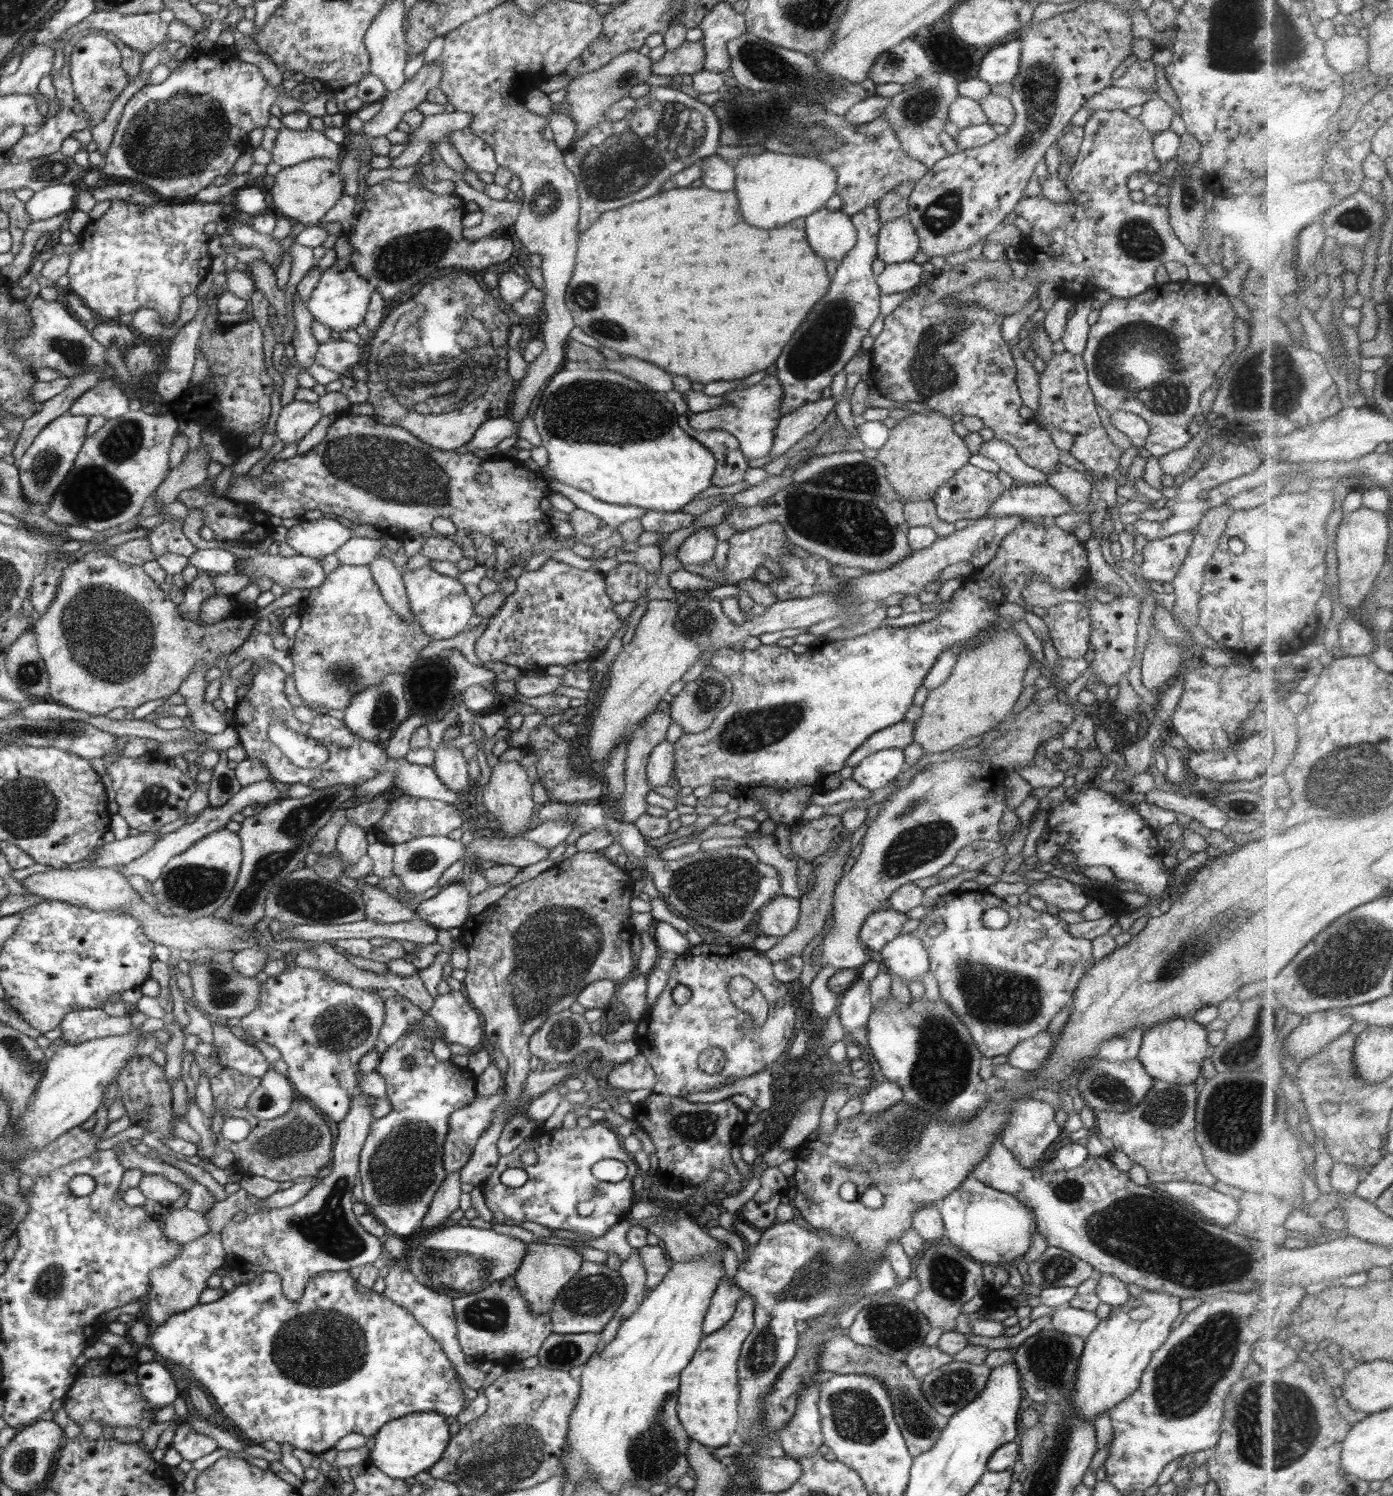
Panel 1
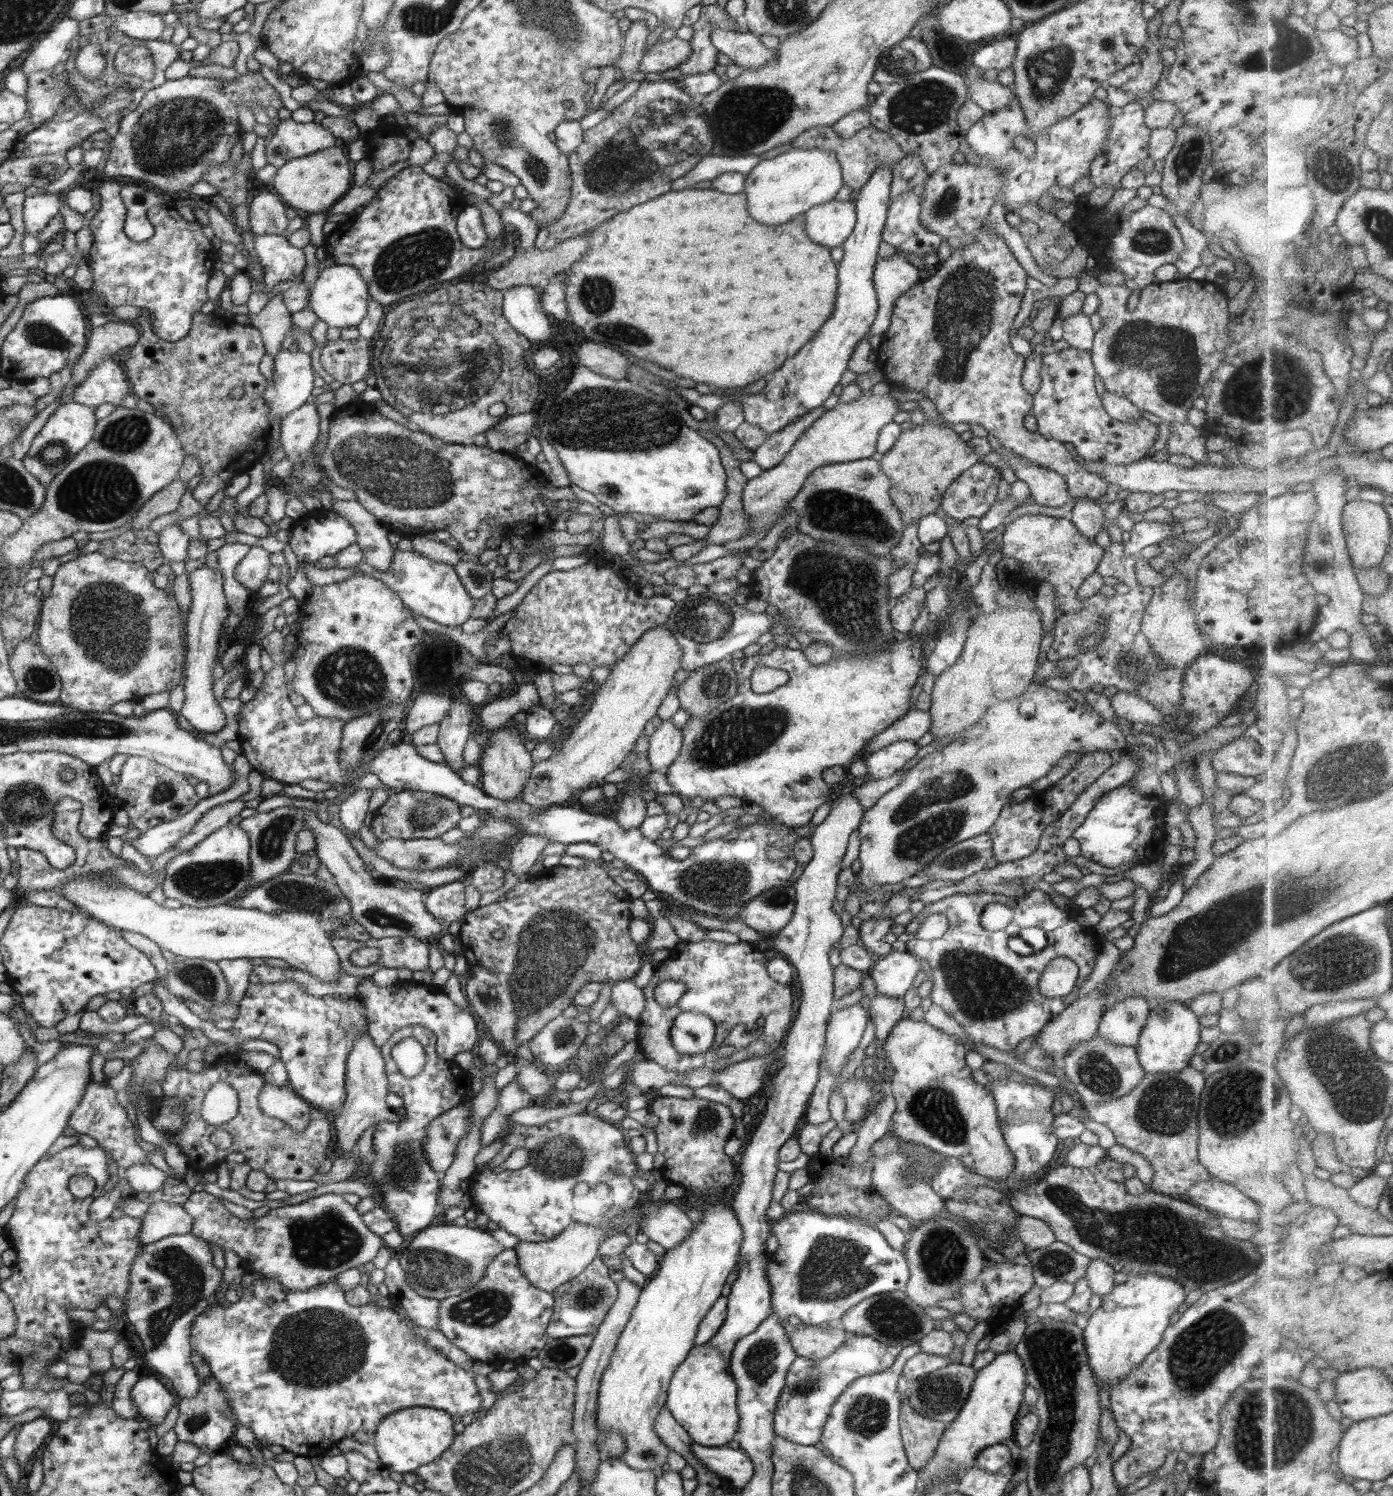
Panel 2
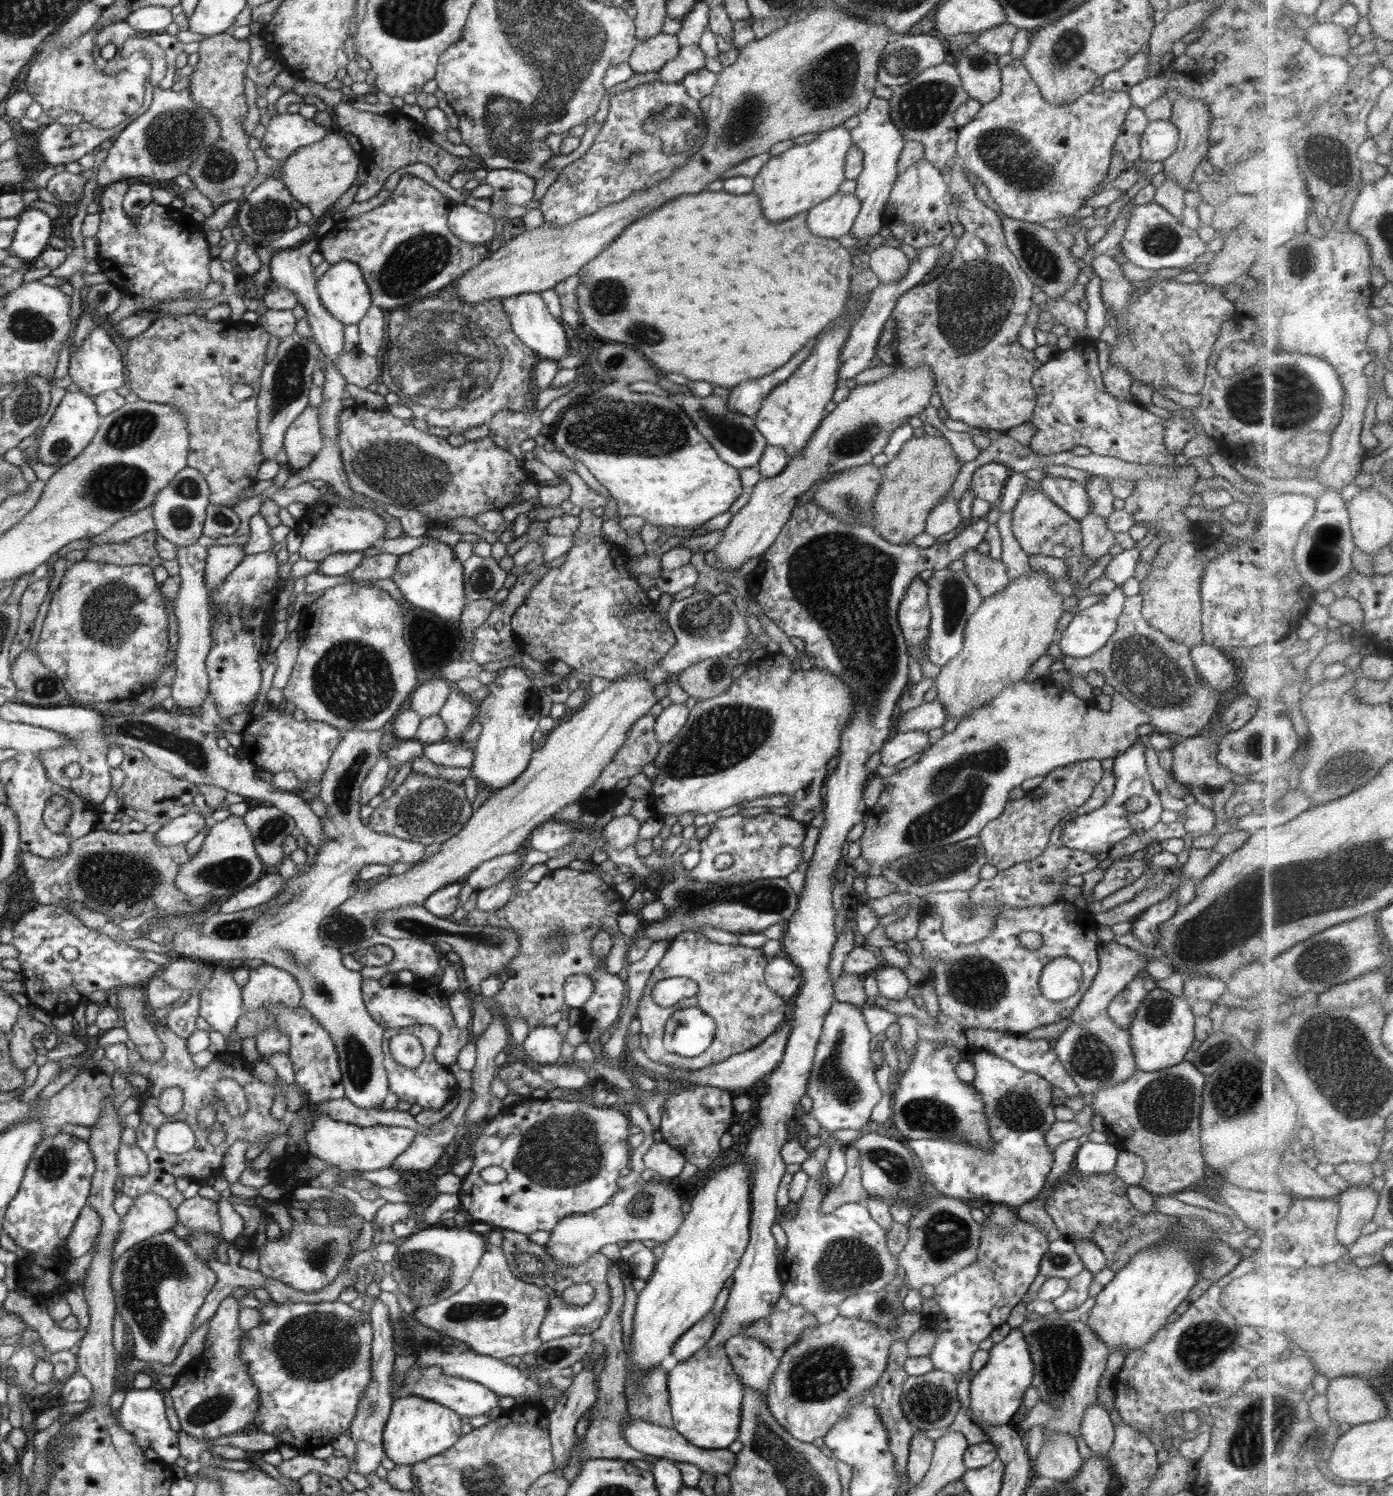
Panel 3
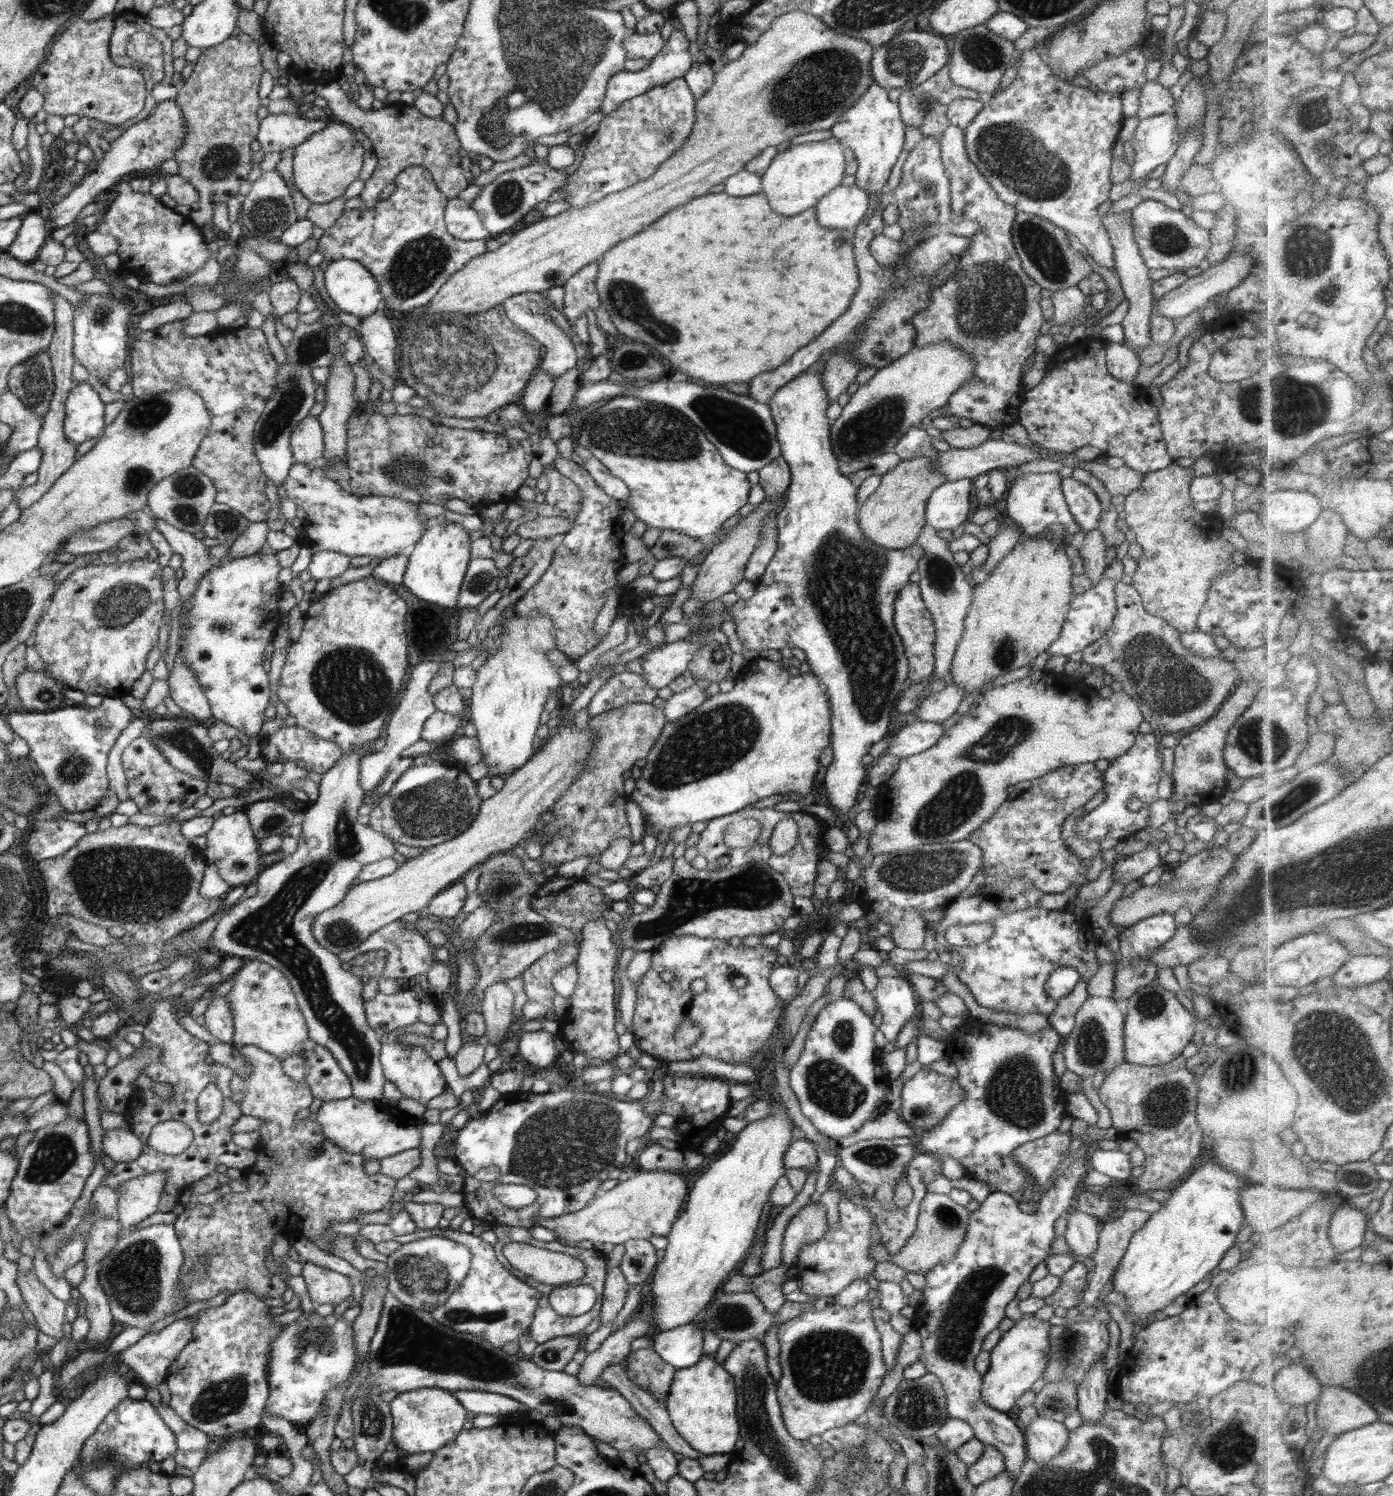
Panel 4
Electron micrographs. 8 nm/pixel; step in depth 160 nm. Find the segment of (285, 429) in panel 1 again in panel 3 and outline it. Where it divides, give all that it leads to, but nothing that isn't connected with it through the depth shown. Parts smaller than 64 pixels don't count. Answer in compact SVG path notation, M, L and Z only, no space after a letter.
M308 407L285 432L283 448L287 463L294 469L302 470L315 461L323 448L322 424L316 407Z

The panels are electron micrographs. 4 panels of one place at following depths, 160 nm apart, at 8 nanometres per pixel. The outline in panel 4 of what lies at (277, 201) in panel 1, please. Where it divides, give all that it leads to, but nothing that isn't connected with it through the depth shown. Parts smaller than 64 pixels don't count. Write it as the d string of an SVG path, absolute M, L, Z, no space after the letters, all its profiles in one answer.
M331 119L320 132L312 133L306 142L294 147L294 186L311 203L324 204L340 198L354 180L360 176L364 148L354 136L350 126Z

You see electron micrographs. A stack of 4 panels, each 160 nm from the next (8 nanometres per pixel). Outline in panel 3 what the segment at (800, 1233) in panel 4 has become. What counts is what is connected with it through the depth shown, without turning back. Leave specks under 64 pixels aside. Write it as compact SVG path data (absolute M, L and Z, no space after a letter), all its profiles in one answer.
M849 1145L845 1149L845 1155L847 1160L846 1174L842 1177L838 1187L823 1198L820 1208L824 1214L830 1214L833 1210L838 1209L840 1205L846 1205L847 1202L864 1204L871 1198L862 1186L862 1169L859 1165L858 1149Z

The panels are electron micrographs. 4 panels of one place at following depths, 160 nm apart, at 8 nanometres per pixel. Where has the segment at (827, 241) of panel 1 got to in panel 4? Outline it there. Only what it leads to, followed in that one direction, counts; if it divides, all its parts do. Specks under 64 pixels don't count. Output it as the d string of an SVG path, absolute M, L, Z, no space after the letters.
M840 185L816 204L816 216L824 228L854 230L869 209L869 193L856 185Z

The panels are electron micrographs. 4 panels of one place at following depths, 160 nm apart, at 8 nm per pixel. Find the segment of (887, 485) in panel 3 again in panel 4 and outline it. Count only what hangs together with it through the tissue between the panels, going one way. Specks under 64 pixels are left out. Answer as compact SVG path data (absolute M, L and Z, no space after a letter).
M938 452L926 455L914 455L908 460L900 461L894 468L882 475L876 490L860 505L857 512L858 524L868 542L892 550L913 546L918 535L927 526L925 508L932 492L945 478L933 471L933 464Z

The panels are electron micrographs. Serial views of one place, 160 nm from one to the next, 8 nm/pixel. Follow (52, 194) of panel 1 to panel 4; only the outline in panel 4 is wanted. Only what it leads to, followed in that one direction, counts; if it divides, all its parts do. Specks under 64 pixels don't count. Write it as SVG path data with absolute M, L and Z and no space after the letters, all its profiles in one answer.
M44 210L27 211L21 216L21 227L14 242L6 252L23 263L32 263L39 258L40 249L46 244L48 228Z

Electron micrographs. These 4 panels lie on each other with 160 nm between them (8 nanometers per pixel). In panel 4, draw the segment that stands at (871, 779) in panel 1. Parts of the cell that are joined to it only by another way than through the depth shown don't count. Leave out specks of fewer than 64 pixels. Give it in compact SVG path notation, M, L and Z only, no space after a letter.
M914 720L901 727L901 730L893 736L885 753L898 759L921 754L935 746L945 732L941 724Z

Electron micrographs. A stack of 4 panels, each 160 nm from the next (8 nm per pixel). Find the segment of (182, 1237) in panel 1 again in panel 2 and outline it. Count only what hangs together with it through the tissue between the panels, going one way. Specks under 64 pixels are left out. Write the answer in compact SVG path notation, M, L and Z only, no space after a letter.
M152 1202L147 1213L141 1218L139 1240L143 1245L160 1241L173 1235L189 1234L195 1225L195 1219L187 1209L170 1202Z

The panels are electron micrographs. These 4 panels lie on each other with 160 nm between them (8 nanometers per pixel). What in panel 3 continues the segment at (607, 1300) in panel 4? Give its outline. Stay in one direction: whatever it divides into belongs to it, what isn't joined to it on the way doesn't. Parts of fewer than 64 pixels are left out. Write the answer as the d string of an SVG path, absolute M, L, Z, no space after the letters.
M614 1262L607 1276L610 1287L610 1311L608 1315L602 1319L601 1327L595 1330L591 1335L596 1341L606 1345L604 1366L598 1371L595 1403L591 1406L591 1423L589 1424L586 1435L581 1444L581 1453L579 1460L585 1458L604 1458L612 1461L625 1460L643 1460L645 1454L632 1448L626 1442L623 1435L623 1426L625 1422L631 1418L631 1414L627 1409L627 1398L625 1397L625 1383L627 1376L628 1357L623 1343L623 1325L620 1324L619 1318L623 1310L626 1298L626 1287L622 1285L622 1271Z

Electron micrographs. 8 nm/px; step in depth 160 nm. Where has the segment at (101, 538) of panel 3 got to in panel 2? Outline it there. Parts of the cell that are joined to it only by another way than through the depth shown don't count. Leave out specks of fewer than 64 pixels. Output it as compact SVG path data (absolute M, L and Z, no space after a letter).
M176 479L168 486L165 486L156 492L150 500L147 500L140 510L134 515L134 518L128 523L132 524L132 529L144 529L159 516L163 514L170 516L171 513L176 512L180 507L180 498L183 497L187 489L187 482Z

